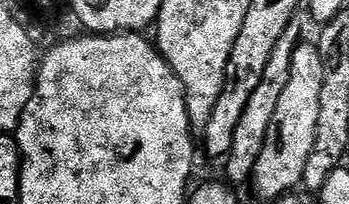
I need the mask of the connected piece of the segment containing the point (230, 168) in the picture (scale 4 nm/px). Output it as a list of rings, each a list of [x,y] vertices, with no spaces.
[[[301,16],[292,17],[282,33],[281,39],[274,47],[274,52],[270,55],[270,60],[266,63],[266,68],[262,73],[262,80],[258,83],[257,90],[250,95],[250,100],[246,103],[246,108],[238,121],[237,130],[234,131],[233,146],[224,159],[225,180],[234,187],[240,187],[240,184],[247,184],[251,180],[254,167],[257,165],[258,157],[262,153],[262,147],[265,146],[266,132],[270,127],[270,122],[274,119],[275,108],[282,99],[282,92],[286,89],[287,80],[290,79],[290,63],[293,59],[293,51],[301,44],[302,31],[304,23]]]

